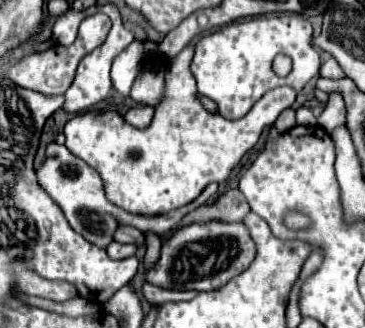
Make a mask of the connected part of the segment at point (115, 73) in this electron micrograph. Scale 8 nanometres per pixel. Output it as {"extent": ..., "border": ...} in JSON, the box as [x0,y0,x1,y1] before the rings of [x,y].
{"extent":[112,41,142,93],"border":[[[132,41],[112,63],[112,85],[118,93],[130,93],[130,87],[142,65],[142,43]]]}

